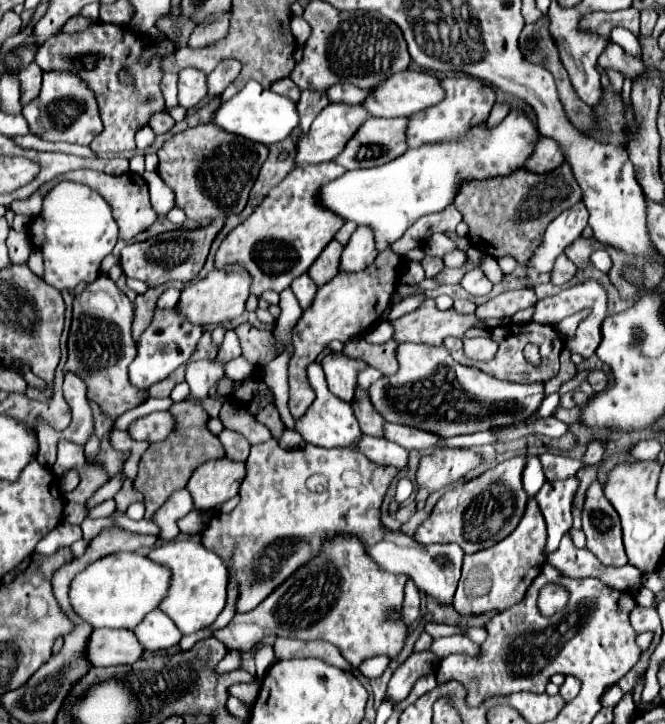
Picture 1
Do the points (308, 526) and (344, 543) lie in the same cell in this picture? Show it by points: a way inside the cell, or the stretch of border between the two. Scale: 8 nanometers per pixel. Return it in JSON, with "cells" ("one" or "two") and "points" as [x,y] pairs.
{"cells":"two","points":[[312,559],[316,556],[317,551],[321,550],[323,543],[328,538],[335,537],[339,533],[350,533],[360,537],[364,541],[369,557]]}

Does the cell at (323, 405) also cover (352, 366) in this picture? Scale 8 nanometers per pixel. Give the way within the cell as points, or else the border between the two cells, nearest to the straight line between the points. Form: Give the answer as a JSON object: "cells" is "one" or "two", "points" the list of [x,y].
{"cells":"two","points":[[321,364],[323,371],[325,372],[328,390],[330,390],[330,392],[332,392],[334,396],[340,398],[340,400],[352,403]]}

